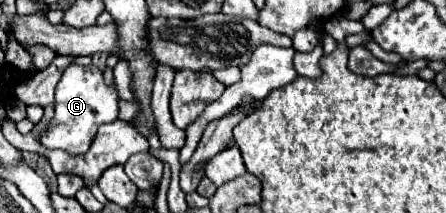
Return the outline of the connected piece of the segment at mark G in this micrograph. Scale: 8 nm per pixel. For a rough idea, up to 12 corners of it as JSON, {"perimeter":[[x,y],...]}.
{"perimeter":[[66,67],[46,149],[84,155],[118,119],[116,83],[98,67]]}

